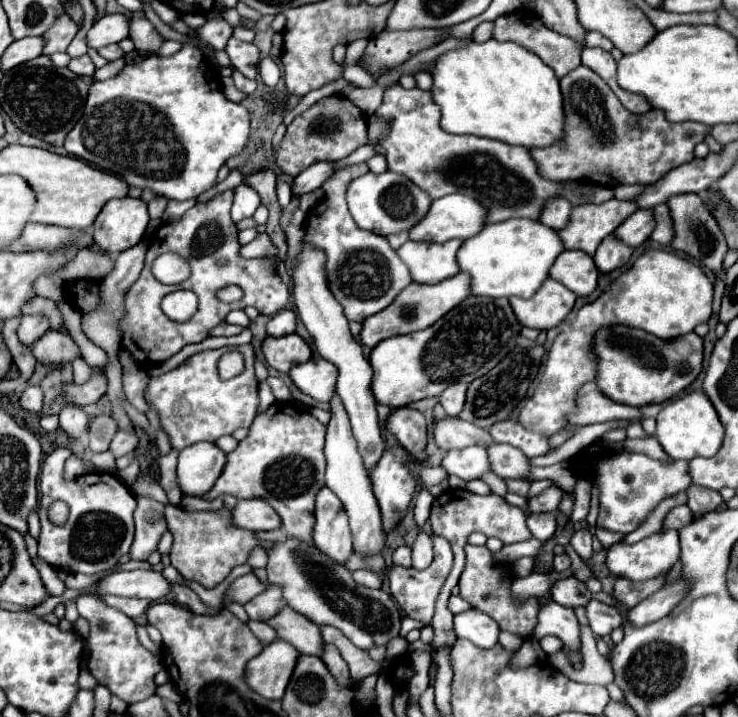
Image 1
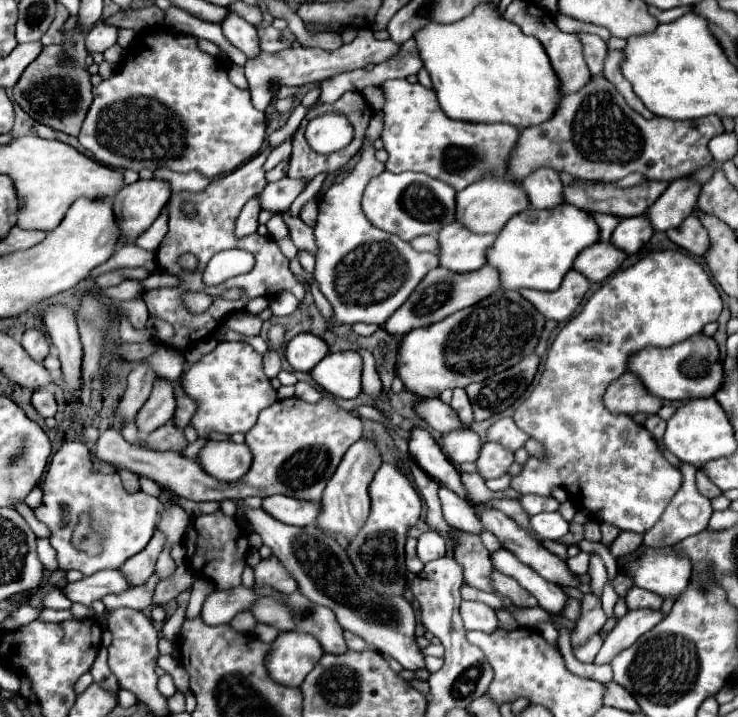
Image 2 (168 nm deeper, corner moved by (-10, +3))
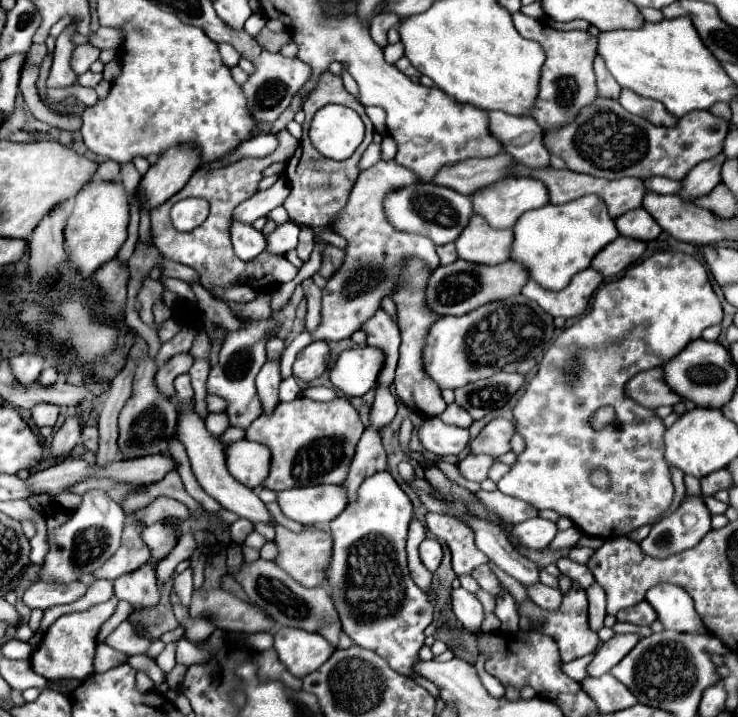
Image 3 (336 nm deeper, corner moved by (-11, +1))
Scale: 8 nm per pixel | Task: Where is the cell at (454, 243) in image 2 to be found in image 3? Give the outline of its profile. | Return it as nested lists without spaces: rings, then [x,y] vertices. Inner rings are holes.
[[[474,215],[464,233],[456,239],[456,249],[460,259],[496,265],[510,259],[512,241],[512,229],[494,229],[482,215]]]

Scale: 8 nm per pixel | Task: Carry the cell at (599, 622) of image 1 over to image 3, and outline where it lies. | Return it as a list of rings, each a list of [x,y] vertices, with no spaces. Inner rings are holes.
[[[570,587],[570,591],[566,591],[562,595],[562,603],[556,611],[548,611],[548,609],[542,609],[538,607],[534,601],[522,601],[522,603],[516,603],[518,607],[518,615],[520,617],[528,617],[530,619],[530,629],[532,631],[538,631],[542,635],[548,635],[550,639],[556,641],[558,645],[558,651],[560,651],[560,659],[562,663],[568,663],[568,661],[574,661],[578,657],[584,657],[588,653],[594,653],[598,649],[598,635],[592,633],[588,629],[588,601],[586,601],[586,591],[582,589],[576,589],[576,587]]]

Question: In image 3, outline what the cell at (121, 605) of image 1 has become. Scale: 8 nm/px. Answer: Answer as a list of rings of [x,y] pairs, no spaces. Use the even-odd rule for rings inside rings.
[[[171,593],[170,600],[172,603],[172,607],[174,610],[174,614],[179,624],[184,627],[184,639],[188,639],[188,641],[192,641],[192,643],[202,643],[202,641],[206,641],[210,635],[212,635],[212,631],[216,629],[212,622],[208,617],[200,616],[197,618],[191,618],[188,615],[188,609],[186,607],[182,607],[180,605],[180,601],[178,601],[178,597]]]

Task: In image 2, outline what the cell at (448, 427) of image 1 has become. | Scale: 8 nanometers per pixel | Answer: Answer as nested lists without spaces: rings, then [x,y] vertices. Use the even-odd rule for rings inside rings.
[[[433,397],[433,399],[423,399],[421,403],[415,405],[415,411],[421,419],[425,419],[429,423],[429,427],[433,427],[435,431],[447,435],[447,431],[457,431],[457,429],[467,429],[459,417],[455,415],[451,405],[445,405],[441,399]]]

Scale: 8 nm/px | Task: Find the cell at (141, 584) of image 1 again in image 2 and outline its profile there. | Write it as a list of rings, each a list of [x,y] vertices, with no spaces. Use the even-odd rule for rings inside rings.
[[[103,569],[103,571],[97,571],[97,573],[89,575],[89,577],[83,577],[77,583],[69,583],[63,589],[63,593],[71,601],[91,605],[93,601],[103,599],[105,595],[123,593],[131,587],[133,585],[129,583],[129,579],[119,569]]]

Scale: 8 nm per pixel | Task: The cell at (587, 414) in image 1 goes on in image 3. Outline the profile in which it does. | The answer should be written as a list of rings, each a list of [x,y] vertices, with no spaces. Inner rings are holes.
[[[664,367],[634,375],[626,385],[626,393],[648,409],[658,409],[660,405],[676,405],[678,401],[682,401],[682,397],[674,393],[664,381]]]

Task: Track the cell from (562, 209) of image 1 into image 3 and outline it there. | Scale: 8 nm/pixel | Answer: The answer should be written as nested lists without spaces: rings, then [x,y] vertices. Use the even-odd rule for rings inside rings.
[[[488,111],[490,133],[500,141],[502,149],[528,167],[548,167],[550,153],[544,147],[540,125],[528,115],[510,115]]]

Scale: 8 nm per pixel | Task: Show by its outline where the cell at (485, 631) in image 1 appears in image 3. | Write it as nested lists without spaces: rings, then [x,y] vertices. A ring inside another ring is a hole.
[[[462,587],[452,589],[452,613],[458,617],[466,631],[478,631],[484,619],[482,603],[476,599],[476,595],[468,593]]]

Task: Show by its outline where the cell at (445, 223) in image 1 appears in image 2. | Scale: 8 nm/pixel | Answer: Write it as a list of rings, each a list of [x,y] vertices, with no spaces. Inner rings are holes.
[[[483,179],[457,193],[455,221],[473,233],[499,233],[503,225],[519,211],[527,209],[527,195],[515,183],[503,183],[503,179]]]

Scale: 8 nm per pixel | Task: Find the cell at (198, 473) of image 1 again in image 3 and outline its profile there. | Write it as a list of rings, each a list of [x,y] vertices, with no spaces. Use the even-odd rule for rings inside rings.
[[[240,439],[226,447],[228,471],[250,489],[258,489],[270,471],[270,449],[262,443]]]

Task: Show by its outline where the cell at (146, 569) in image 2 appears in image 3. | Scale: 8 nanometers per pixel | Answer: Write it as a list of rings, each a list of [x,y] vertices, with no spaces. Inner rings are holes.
[[[152,565],[140,567],[136,573],[128,573],[114,581],[114,597],[128,601],[136,609],[150,609],[160,601],[160,589]]]

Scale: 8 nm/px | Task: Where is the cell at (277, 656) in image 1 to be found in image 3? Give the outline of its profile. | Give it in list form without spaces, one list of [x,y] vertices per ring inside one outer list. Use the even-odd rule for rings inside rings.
[[[280,627],[276,631],[274,649],[278,651],[278,657],[286,669],[296,677],[316,671],[334,653],[334,645],[328,643],[320,633],[290,627]]]

